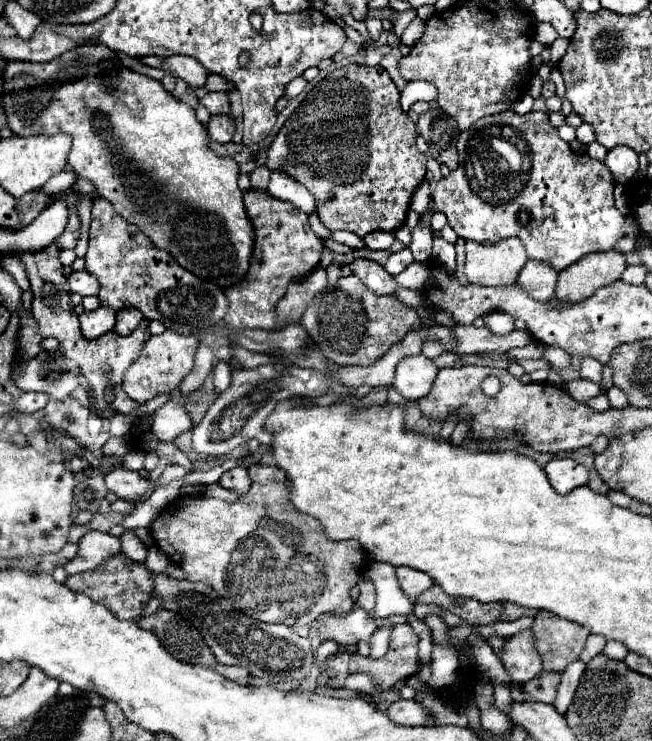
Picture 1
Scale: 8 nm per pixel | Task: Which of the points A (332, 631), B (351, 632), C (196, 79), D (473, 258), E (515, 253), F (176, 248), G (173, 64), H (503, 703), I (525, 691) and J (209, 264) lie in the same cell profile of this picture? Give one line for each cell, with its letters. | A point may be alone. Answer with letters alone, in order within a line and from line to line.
A B
C G
D E
F J
H
I

